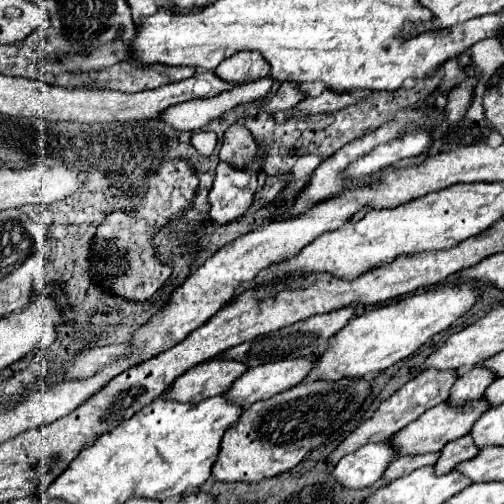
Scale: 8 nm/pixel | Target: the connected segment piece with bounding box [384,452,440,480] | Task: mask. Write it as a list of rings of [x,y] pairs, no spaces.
[[[428,452],[428,454],[406,454],[406,456],[398,456],[388,472],[384,472],[386,480],[396,480],[400,476],[406,476],[408,472],[414,472],[416,468],[428,466],[428,464],[436,464],[436,460],[440,458],[440,452]]]

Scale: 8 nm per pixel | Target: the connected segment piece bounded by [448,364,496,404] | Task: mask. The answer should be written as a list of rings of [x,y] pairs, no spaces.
[[[480,364],[470,368],[468,372],[464,372],[460,376],[460,380],[452,386],[452,392],[450,392],[450,398],[448,402],[450,404],[462,404],[462,402],[468,402],[468,400],[476,400],[480,396],[484,396],[486,388],[496,380],[496,374],[490,372],[490,368],[482,368]]]

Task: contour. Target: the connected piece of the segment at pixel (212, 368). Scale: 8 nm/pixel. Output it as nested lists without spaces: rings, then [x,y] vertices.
[[[212,358],[196,366],[192,372],[186,372],[172,384],[166,392],[168,398],[180,402],[200,402],[216,394],[224,394],[244,372],[248,370],[246,364],[232,360],[232,358]]]

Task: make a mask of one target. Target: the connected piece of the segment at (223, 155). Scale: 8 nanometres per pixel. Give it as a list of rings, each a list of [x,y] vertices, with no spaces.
[[[232,124],[226,132],[224,132],[224,142],[220,148],[220,160],[242,168],[248,162],[252,162],[258,154],[258,146],[254,136],[250,134],[250,130],[242,124]]]

